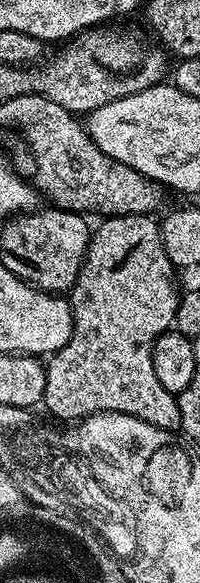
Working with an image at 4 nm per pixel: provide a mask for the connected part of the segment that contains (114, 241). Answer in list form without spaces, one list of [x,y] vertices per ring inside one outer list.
[[[112,215],[102,222],[91,232],[87,256],[69,292],[73,333],[66,345],[45,363],[47,376],[42,406],[59,419],[71,419],[67,421],[108,411],[149,421],[157,429],[178,432],[183,425],[179,400],[157,381],[157,373],[153,373],[153,345],[157,337],[175,326],[175,310],[181,298],[180,288],[175,288],[176,268],[165,253],[165,245],[161,245],[158,222],[151,215]]]

